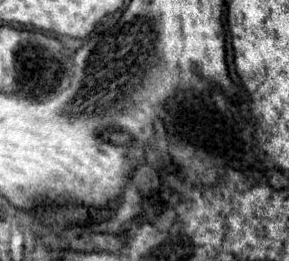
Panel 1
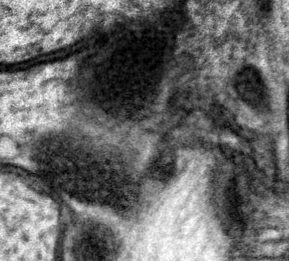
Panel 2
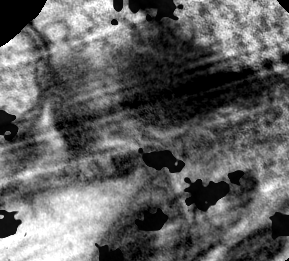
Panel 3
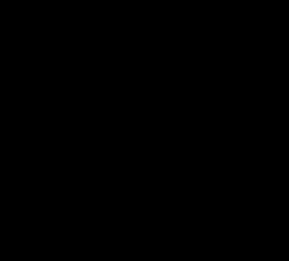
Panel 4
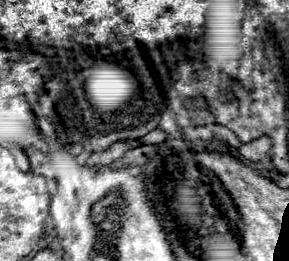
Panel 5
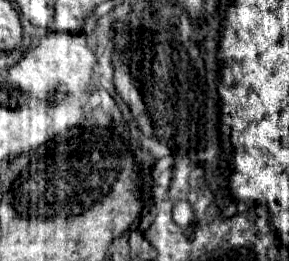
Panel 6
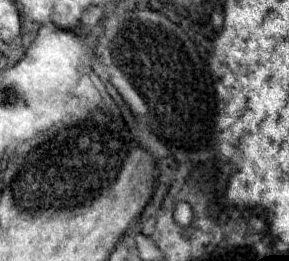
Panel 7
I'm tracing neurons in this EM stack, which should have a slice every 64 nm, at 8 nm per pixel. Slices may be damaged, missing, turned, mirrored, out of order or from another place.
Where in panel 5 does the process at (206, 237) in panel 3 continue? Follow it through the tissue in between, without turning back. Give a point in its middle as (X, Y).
(255, 150)

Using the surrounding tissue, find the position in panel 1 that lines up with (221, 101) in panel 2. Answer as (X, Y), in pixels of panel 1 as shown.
(167, 212)

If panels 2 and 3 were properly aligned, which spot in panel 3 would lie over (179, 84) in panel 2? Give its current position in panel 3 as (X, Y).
(198, 133)

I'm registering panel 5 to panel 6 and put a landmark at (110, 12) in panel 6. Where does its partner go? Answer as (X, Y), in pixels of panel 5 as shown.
(33, 163)

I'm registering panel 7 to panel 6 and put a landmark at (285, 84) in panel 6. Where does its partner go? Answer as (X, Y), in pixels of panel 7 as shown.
(285, 84)

